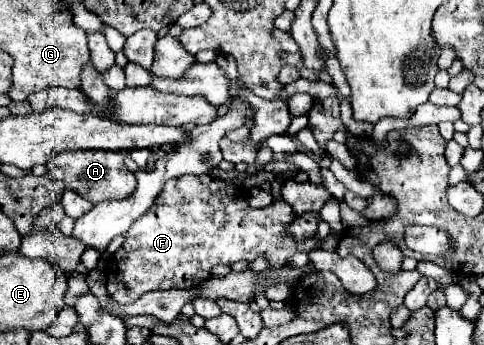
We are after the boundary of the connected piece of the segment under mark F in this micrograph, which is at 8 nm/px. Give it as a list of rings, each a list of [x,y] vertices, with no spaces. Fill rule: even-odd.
[[[181,175],[181,177],[165,183],[165,187],[159,193],[159,197],[155,199],[153,207],[131,225],[131,229],[127,233],[127,241],[123,243],[123,247],[117,253],[113,253],[113,257],[109,261],[109,269],[107,269],[107,291],[117,303],[133,303],[147,291],[187,289],[193,283],[197,283],[199,279],[205,279],[211,273],[211,267],[215,267],[215,265],[233,265],[237,261],[253,263],[257,257],[263,255],[269,261],[269,267],[279,269],[293,253],[299,253],[299,251],[307,251],[307,253],[313,249],[335,251],[341,231],[337,233],[331,229],[331,233],[327,235],[325,241],[321,241],[317,237],[311,237],[305,241],[291,239],[291,235],[287,233],[287,227],[295,221],[295,217],[297,215],[291,209],[291,205],[281,197],[265,209],[253,209],[247,203],[247,199],[243,195],[239,195],[237,185],[233,185],[229,181],[219,181],[209,175],[199,175],[199,177]],[[227,191],[231,191],[233,197],[227,197],[225,195]]]

